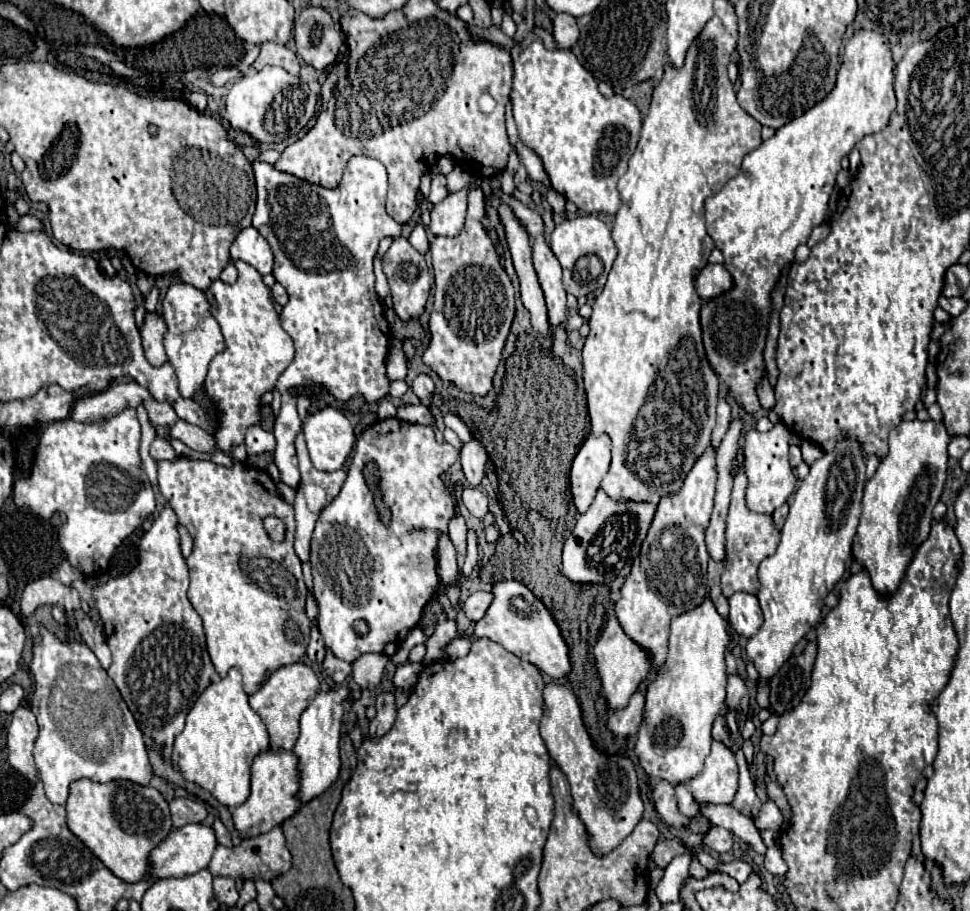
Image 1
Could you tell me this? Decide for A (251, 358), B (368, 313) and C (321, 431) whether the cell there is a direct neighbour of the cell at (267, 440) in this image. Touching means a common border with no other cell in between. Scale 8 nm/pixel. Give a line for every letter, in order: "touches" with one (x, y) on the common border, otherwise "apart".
A: touches (246, 431)
B: touches (275, 441)
C: apart

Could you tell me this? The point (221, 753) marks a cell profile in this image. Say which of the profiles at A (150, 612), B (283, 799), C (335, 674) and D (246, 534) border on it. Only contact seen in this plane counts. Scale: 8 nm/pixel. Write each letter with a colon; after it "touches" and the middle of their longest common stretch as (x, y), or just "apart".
A: touches (191, 708)
B: touches (250, 780)
C: apart
D: touches (241, 678)

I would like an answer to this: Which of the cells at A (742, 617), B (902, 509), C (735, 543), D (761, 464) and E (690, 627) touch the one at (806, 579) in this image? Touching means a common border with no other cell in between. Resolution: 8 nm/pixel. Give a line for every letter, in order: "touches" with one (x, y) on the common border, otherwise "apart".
A: touches (762, 615)
B: touches (858, 520)
C: touches (765, 558)
D: touches (793, 491)
E: apart

